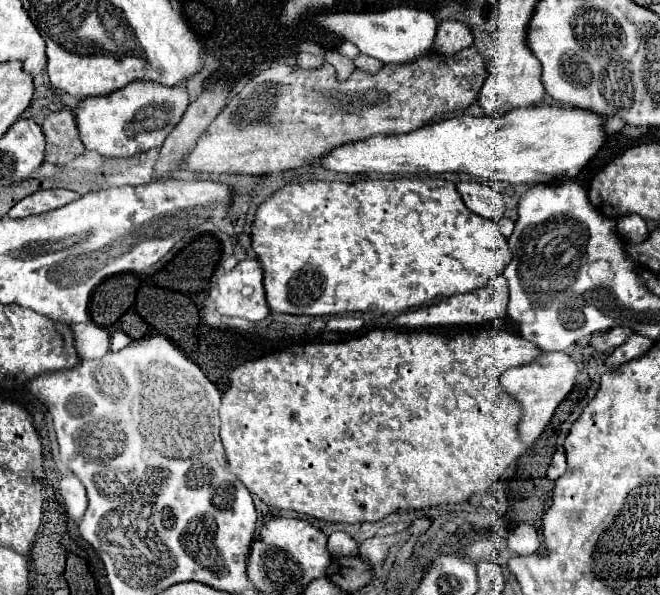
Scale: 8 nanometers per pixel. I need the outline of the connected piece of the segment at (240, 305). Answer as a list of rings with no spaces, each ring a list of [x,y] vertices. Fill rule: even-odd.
[[[243,260],[219,278],[217,310],[223,316],[239,316],[261,322],[271,312],[265,300],[263,270],[257,260]]]

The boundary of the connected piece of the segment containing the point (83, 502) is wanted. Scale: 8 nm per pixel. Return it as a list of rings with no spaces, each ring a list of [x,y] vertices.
[[[67,474],[61,478],[61,494],[65,498],[67,514],[73,520],[81,520],[87,508],[87,496],[85,496],[85,486],[79,482],[75,474]]]

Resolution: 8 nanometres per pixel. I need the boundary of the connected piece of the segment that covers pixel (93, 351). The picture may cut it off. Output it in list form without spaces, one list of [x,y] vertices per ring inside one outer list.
[[[93,322],[71,326],[79,358],[101,358],[109,352],[109,332]]]

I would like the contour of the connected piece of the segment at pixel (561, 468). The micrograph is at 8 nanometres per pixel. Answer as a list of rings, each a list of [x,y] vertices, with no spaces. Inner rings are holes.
[[[556,451],[551,459],[550,465],[547,469],[546,476],[548,479],[554,481],[565,473],[567,470],[567,461],[565,453]]]

